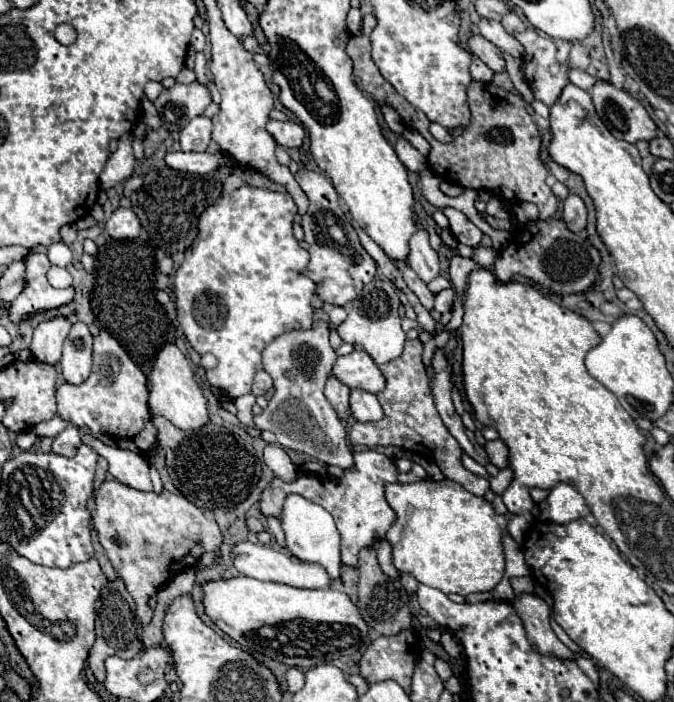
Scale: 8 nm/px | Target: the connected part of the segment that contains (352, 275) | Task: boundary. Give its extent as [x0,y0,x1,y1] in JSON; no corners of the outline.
[295,168,377,306]

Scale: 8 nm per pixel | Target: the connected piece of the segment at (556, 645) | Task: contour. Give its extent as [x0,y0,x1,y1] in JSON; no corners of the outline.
[511,594,575,660]

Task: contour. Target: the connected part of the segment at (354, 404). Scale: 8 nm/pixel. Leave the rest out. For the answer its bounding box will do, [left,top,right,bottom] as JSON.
[351,388,383,422]

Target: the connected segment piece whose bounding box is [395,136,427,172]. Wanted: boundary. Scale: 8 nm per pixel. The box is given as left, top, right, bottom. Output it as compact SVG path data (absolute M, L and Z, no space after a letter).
M399 136L399 138L397 138L395 152L397 152L399 160L405 164L407 170L411 170L411 172L421 172L423 168L427 168L427 158L421 156L419 150L413 148L411 142L409 142L405 136Z

